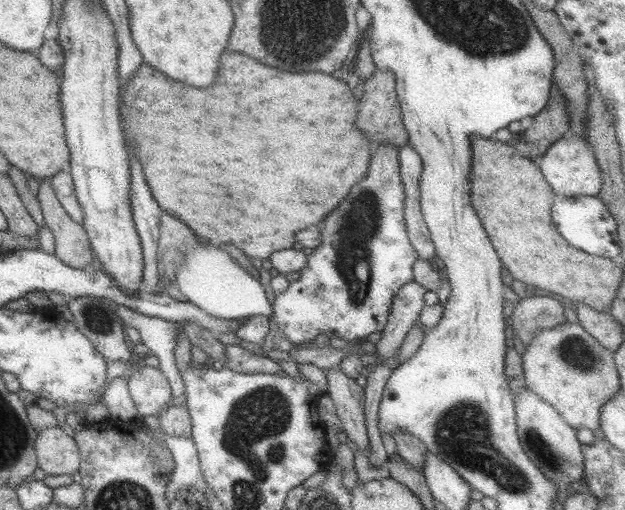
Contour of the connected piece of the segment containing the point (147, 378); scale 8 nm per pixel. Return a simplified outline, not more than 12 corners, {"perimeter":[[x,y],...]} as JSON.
{"perimeter":[[133,367],[131,398],[141,417],[160,415],[173,400],[160,368]]}

